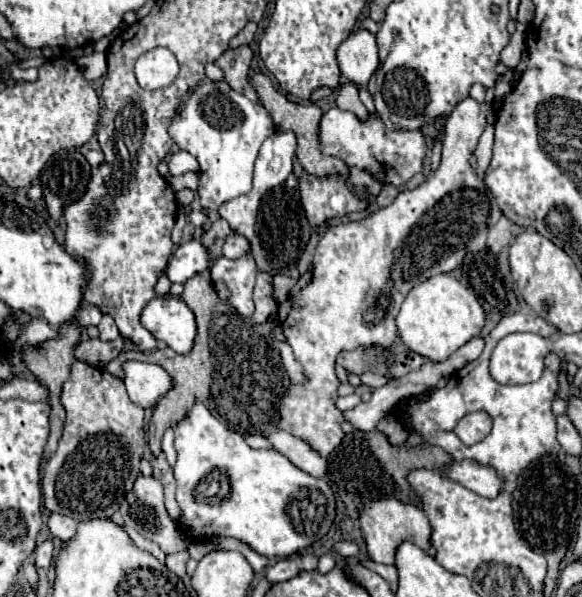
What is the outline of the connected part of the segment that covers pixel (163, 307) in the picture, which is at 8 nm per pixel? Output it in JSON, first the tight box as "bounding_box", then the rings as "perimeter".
{"bounding_box":[141,296,195,354],"perimeter":[[[157,296],[143,308],[141,324],[169,348],[187,354],[195,340],[195,316],[187,304],[175,296]]]}

